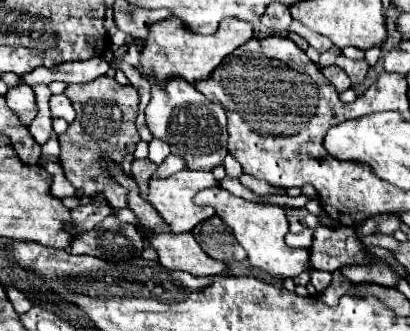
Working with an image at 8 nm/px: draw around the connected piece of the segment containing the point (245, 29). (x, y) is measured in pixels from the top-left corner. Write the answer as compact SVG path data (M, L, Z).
M169 17L167 21L159 21L159 25L151 25L149 37L141 49L139 73L143 77L153 75L155 81L159 81L159 85L163 85L163 81L169 81L169 77L179 77L187 83L207 81L207 77L211 77L211 73L219 67L223 57L235 51L239 45L243 45L243 41L249 41L251 35L253 25L235 17L225 17L213 35L189 33L179 19Z

